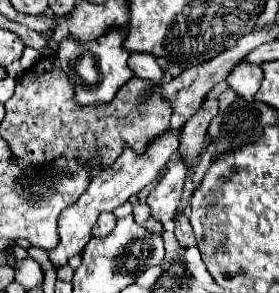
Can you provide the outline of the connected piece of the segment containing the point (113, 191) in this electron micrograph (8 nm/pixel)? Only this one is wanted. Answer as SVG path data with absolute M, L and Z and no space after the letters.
M167 129L167 133L147 145L145 153L139 155L133 149L125 149L123 155L111 167L91 173L91 185L87 187L83 197L79 197L79 201L73 203L71 207L63 209L63 213L59 215L59 245L55 249L47 251L47 257L55 269L67 265L69 257L79 255L83 251L83 247L91 239L91 229L93 229L101 211L113 211L115 207L123 205L131 195L137 195L145 185L149 185L151 181L157 179L161 169L167 165L167 161L179 149L179 135L177 133L179 131Z

